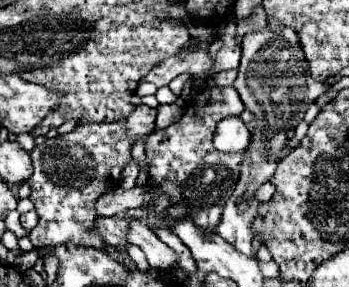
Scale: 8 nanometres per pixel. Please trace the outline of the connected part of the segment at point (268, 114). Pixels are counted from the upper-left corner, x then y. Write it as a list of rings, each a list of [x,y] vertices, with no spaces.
[[[267,27],[259,33],[247,33],[241,41],[241,65],[239,75],[233,83],[235,91],[239,93],[243,105],[257,117],[255,135],[247,147],[245,163],[241,167],[241,179],[225,203],[221,223],[217,225],[215,233],[219,233],[227,243],[231,243],[243,255],[253,255],[253,235],[251,223],[257,215],[259,201],[255,199],[255,191],[271,179],[275,173],[277,163],[269,163],[269,157],[283,147],[287,135],[291,135],[297,123],[303,119],[307,105],[315,103],[321,93],[325,93],[333,83],[319,83],[311,79],[307,73],[307,61],[303,49],[299,47],[299,39],[293,29],[281,27],[279,31],[269,31]]]

